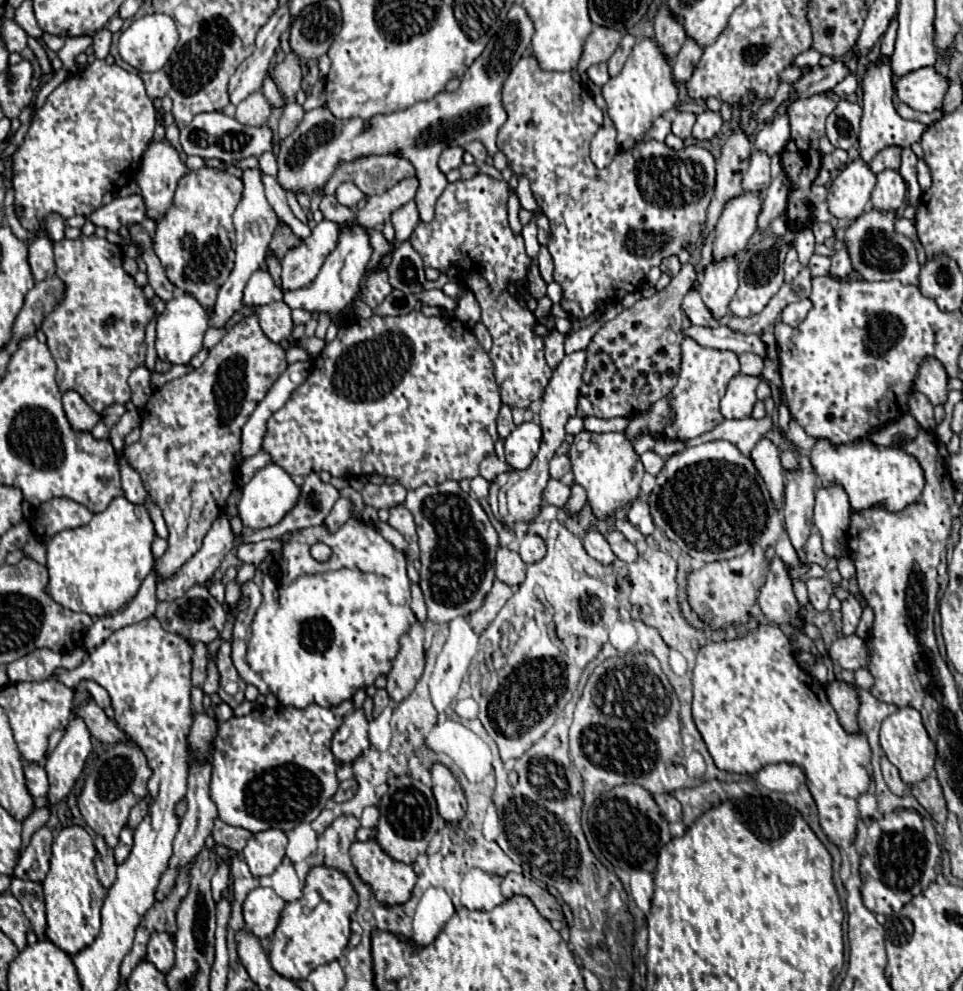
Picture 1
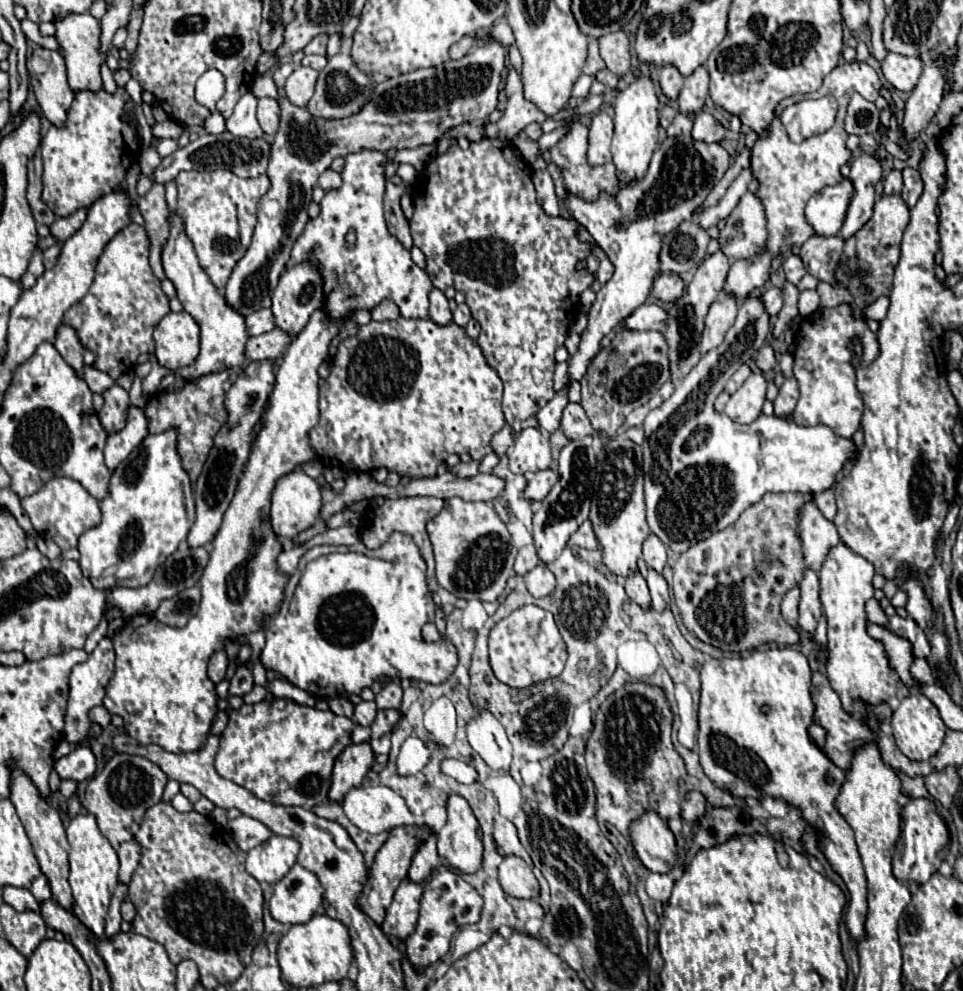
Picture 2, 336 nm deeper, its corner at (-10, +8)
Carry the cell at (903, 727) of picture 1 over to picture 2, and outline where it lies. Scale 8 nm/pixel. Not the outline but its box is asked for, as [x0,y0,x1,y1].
[893,692,947,760]

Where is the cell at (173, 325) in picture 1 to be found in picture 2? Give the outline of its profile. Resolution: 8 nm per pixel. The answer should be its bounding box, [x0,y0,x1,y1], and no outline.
[153,310,199,370]

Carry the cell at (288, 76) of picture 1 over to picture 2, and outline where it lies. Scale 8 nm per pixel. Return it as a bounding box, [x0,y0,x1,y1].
[285,66,317,108]

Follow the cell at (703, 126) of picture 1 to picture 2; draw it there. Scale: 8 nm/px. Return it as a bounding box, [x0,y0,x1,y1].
[693,112,725,144]

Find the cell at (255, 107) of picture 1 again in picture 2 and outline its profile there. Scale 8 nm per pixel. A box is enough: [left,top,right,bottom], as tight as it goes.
[257,98,279,138]

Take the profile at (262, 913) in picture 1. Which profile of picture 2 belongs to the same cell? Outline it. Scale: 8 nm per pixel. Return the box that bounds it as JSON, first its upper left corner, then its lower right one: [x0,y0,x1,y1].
[269,864,323,924]

